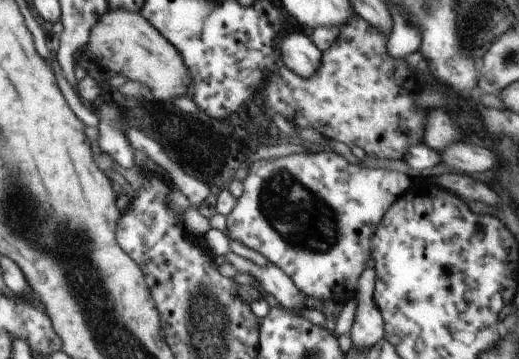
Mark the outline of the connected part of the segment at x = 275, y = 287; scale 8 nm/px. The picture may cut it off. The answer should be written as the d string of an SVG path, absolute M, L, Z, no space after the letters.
M232 252L223 255L224 261L232 268L235 268L238 273L248 274L256 281L256 285L267 295L274 297L276 303L286 310L303 309L306 307L303 300L306 296L300 293L290 278L274 266L267 263L265 266L256 265L250 260L241 258Z

